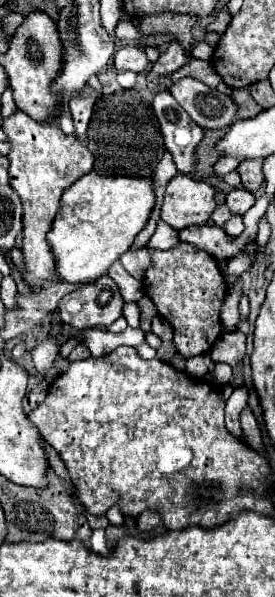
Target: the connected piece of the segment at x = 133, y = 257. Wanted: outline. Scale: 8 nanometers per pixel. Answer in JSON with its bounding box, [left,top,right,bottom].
[119,243,157,279]

